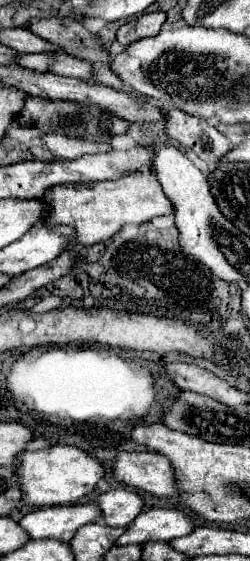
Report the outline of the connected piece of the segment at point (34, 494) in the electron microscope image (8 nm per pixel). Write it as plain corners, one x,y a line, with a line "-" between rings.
54,445
44,451
24,451
16,473
22,483
24,501
36,507
46,507
46,505
66,505
66,503
70,505
86,497
106,475
106,469
96,457
92,457
88,451
80,447

